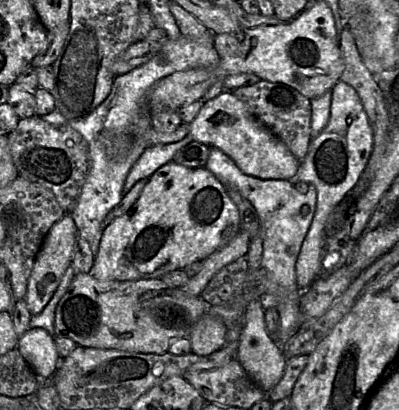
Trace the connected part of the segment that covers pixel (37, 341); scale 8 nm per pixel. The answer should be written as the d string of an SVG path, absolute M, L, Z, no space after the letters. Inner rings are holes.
M41 328L29 329L20 337L17 348L40 380L51 380L61 361L54 337Z

